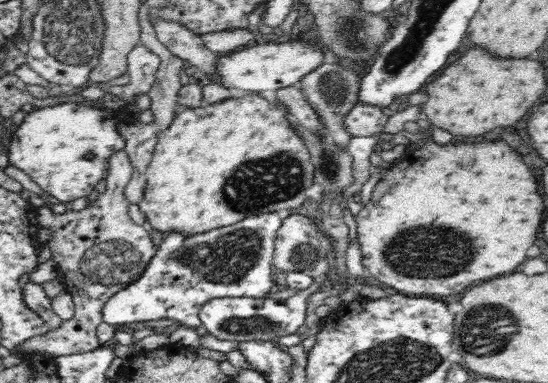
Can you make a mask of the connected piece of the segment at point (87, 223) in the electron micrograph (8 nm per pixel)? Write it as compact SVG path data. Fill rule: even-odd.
M124 150L115 152L109 158L108 165L106 191L99 194L96 203L79 212L70 210L63 214L53 213L45 207L38 209L40 228L49 233L47 256L57 264L60 280L73 297L75 315L63 321L58 330L28 341L23 351L39 351L39 354L58 357L98 350L103 345L96 332L97 326L104 321L102 309L105 302L137 280L156 251L149 233L133 223L127 214L130 203L125 198L124 190L132 177L130 156Z

